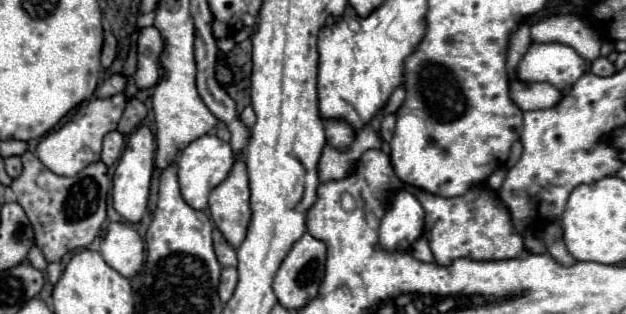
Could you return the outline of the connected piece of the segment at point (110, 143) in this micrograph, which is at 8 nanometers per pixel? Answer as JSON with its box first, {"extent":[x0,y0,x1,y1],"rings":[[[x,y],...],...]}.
{"extent":[102,131,124,167],"rings":[[[110,131],[106,137],[104,137],[104,147],[102,147],[102,161],[112,167],[120,155],[122,155],[122,149],[124,149],[124,135],[120,135],[118,131]]]}

